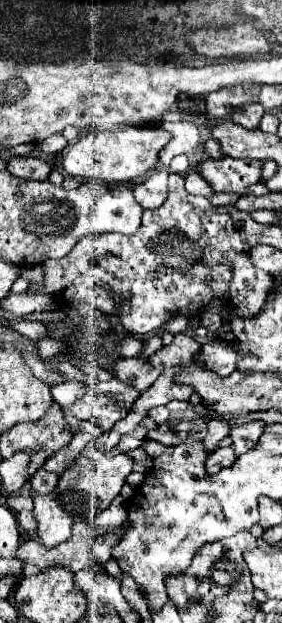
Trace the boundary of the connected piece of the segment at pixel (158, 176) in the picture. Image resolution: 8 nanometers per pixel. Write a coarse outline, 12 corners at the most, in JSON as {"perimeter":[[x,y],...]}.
{"perimeter":[[154,170],[134,184],[142,208],[160,208],[168,198],[168,172]]}

